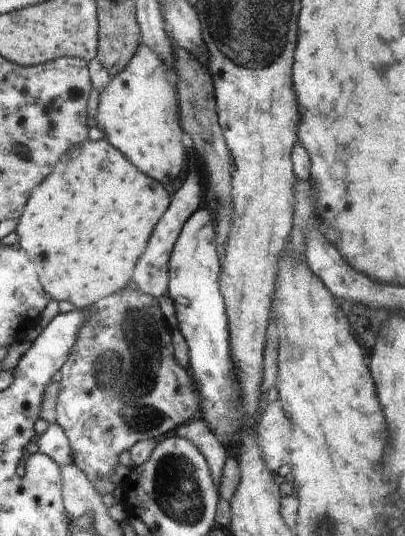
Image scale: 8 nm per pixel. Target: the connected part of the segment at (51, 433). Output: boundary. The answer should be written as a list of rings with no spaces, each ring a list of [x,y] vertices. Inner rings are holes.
[[[50,424],[49,428],[37,438],[37,442],[39,451],[54,458],[61,467],[77,463],[74,447],[62,425]]]

